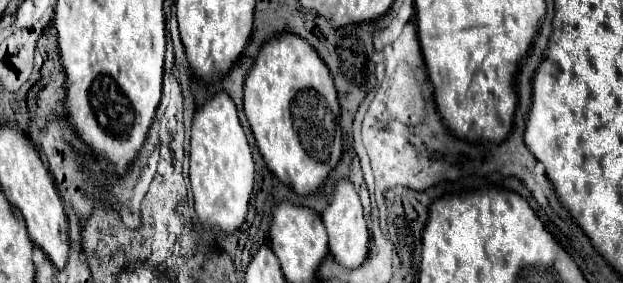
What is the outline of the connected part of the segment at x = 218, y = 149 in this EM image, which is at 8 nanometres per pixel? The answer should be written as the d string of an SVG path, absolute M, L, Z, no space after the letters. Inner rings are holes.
M225 91L199 107L193 117L189 181L201 227L217 227L221 233L231 235L243 225L253 191L253 161L245 131L237 117L237 107Z

